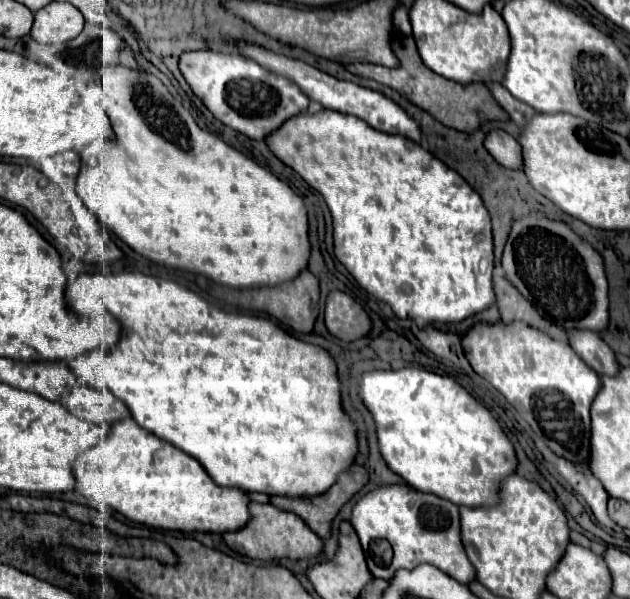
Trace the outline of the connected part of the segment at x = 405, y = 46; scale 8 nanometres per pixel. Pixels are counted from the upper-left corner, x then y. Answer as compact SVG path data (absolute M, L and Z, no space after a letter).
M402 33L392 35L392 51L394 55L398 57L400 61L400 67L396 69L386 69L386 67L380 67L380 65L370 65L370 63L364 63L364 65L348 65L346 69L358 77L364 77L364 79L372 79L372 81L378 81L382 85L388 85L392 89L396 89L400 95L406 95L416 107L428 111L434 119L438 119L442 125L446 127L454 127L458 131L474 131L482 121L486 119L500 119L500 121L506 121L508 115L504 109L500 109L500 105L496 101L492 101L492 95L490 91L482 85L482 83L468 83L468 85L462 85L462 83L456 83L456 81L448 81L436 73L432 73L420 59L418 51L416 51L416 45L414 45L414 39L412 37L404 37Z

